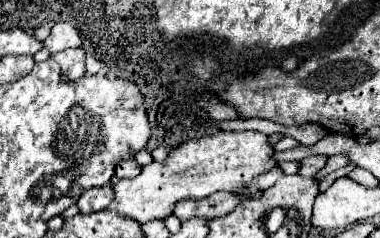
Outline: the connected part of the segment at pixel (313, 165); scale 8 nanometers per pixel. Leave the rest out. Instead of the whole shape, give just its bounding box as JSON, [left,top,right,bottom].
[299,156,329,176]

